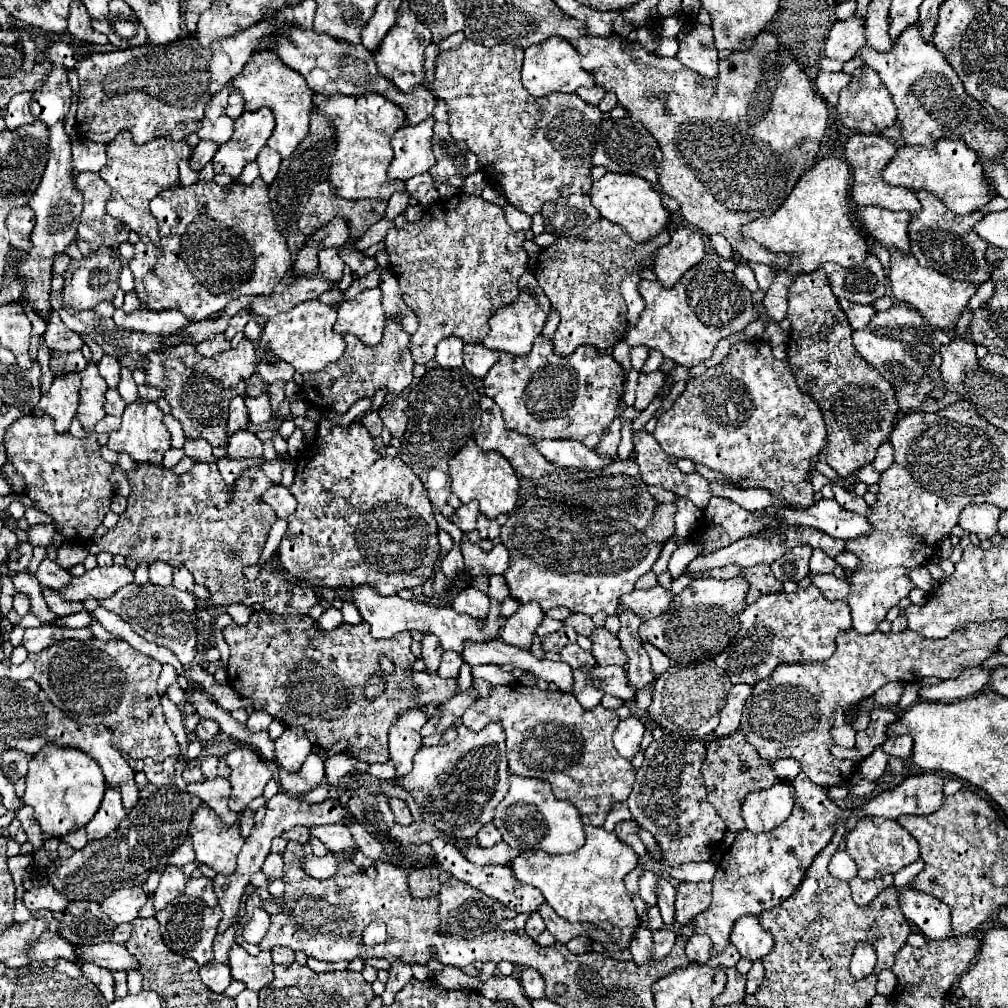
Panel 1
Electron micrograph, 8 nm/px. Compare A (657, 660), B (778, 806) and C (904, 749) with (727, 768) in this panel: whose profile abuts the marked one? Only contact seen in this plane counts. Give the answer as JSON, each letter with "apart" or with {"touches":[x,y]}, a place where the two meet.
{"A":"apart","B":{"touches":[748,794]},"C":"apart"}

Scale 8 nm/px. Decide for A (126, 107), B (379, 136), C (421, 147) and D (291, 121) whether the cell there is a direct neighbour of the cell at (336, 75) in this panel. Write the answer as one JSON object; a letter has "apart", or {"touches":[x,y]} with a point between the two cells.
{"A":{"touches":[261,37]},"B":{"touches":[364,94]},"C":{"touches":[419,122]},"D":{"touches":[288,67]}}

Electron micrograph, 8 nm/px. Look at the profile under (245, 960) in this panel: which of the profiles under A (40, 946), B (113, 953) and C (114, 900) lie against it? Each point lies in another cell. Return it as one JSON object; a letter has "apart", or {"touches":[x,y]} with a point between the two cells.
{"A":"apart","B":"apart","C":"apart"}

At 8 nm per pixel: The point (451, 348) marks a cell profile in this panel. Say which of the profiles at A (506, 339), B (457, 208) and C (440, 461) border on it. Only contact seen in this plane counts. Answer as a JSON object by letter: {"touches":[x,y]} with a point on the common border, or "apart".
{"A":"apart","B":{"touches":[444,338]},"C":{"touches":[450,367]}}

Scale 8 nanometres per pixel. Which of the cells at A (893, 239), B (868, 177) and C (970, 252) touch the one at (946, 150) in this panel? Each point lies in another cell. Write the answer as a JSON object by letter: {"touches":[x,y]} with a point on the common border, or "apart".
{"A":"apart","B":{"touches":[890,182]},"C":{"touches":[945,204]}}

